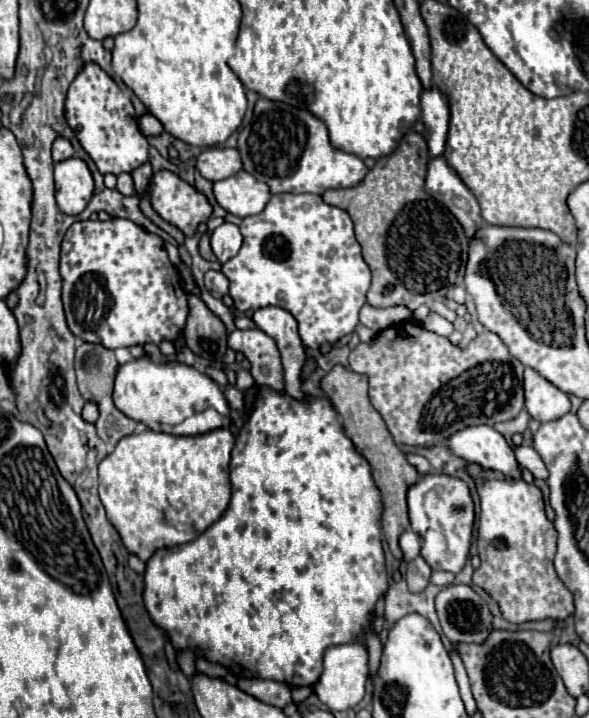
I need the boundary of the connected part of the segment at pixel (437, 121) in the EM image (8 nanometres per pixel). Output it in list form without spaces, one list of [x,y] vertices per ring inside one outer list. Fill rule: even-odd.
[[[424,89],[420,97],[424,137],[428,143],[430,157],[440,157],[446,147],[446,129],[448,129],[448,101],[436,89]]]

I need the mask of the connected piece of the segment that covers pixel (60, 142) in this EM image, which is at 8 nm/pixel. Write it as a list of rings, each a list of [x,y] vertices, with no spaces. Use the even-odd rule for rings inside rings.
[[[58,137],[58,139],[54,141],[54,147],[52,147],[52,157],[54,157],[54,161],[58,163],[58,161],[64,161],[64,159],[70,159],[72,155],[74,155],[72,143],[70,143],[66,137]]]

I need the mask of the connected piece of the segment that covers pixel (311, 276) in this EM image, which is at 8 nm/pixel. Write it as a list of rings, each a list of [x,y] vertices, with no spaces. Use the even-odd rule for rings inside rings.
[[[312,193],[272,195],[262,213],[242,219],[240,233],[244,237],[242,249],[236,257],[222,265],[222,273],[230,279],[230,297],[240,313],[268,305],[290,311],[298,321],[302,343],[308,349],[320,349],[324,343],[336,343],[356,329],[358,311],[366,303],[370,287],[370,269],[362,257],[360,243],[356,241],[354,223],[344,209],[328,205],[320,195]]]

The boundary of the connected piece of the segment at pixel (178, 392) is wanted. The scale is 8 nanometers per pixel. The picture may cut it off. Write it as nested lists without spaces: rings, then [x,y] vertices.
[[[148,359],[122,363],[114,383],[114,403],[130,419],[170,435],[202,435],[214,429],[228,429],[232,423],[224,389],[208,375],[180,363],[154,365]]]

